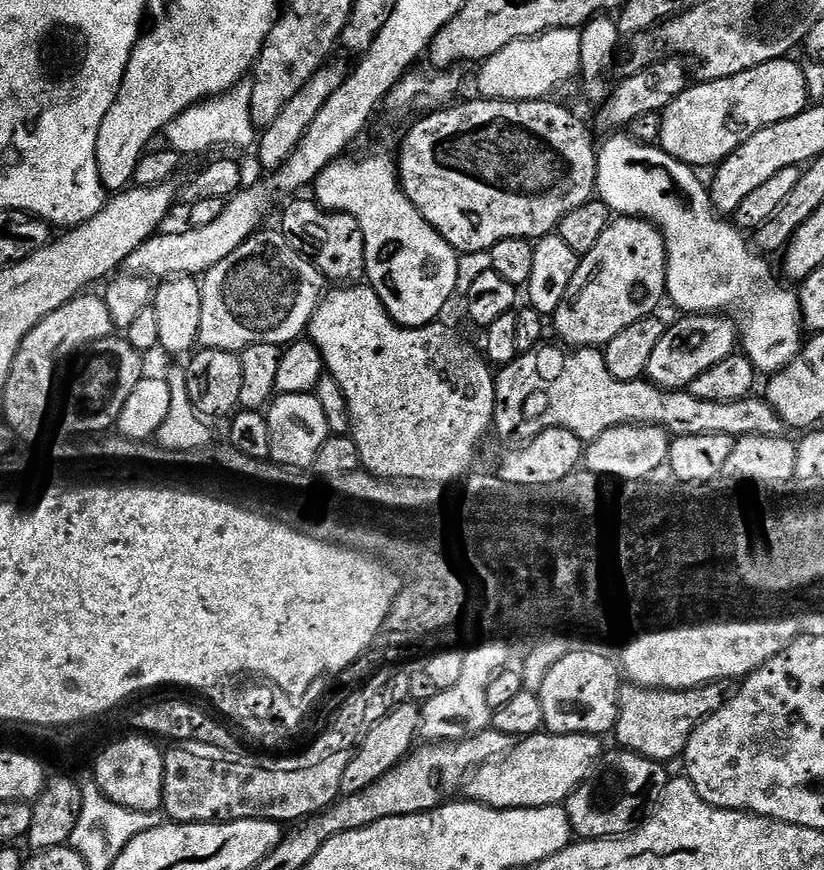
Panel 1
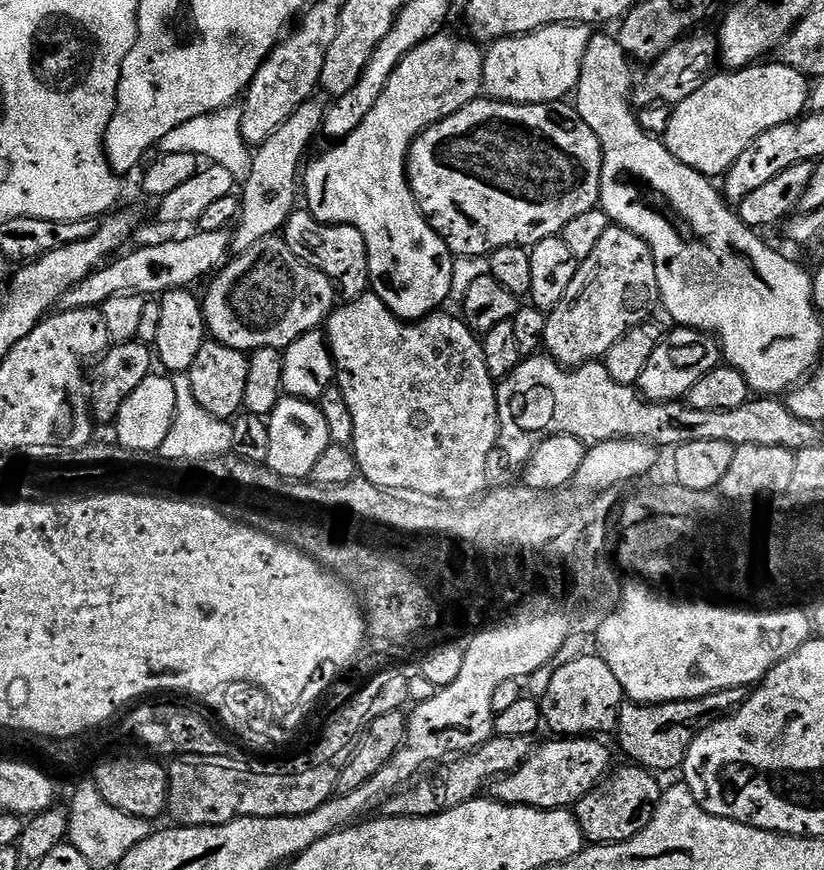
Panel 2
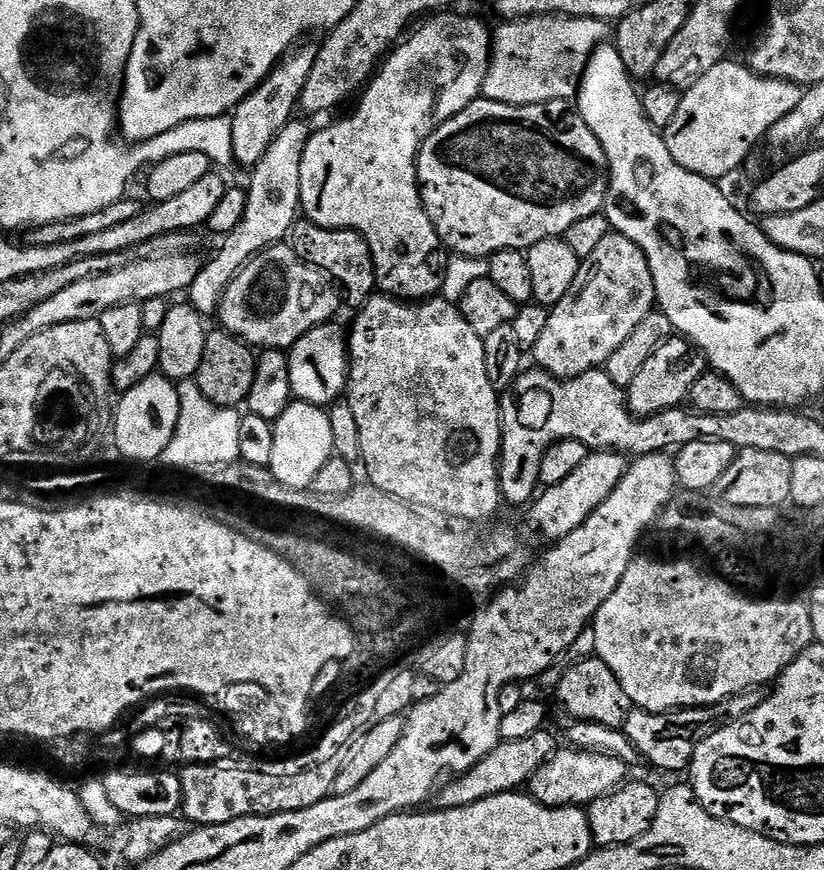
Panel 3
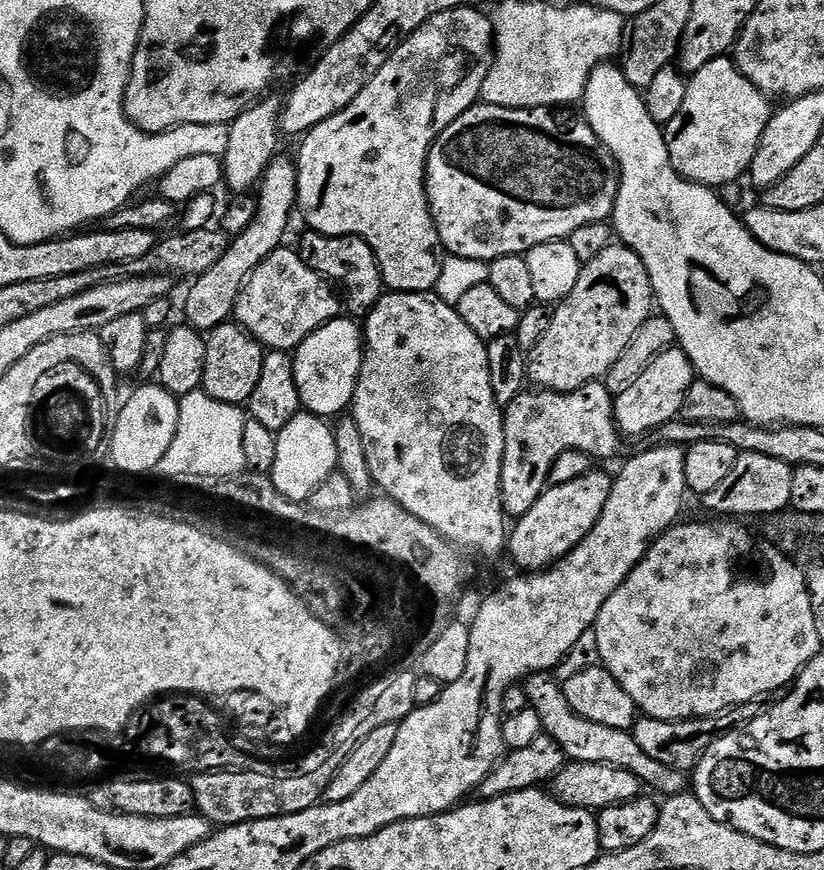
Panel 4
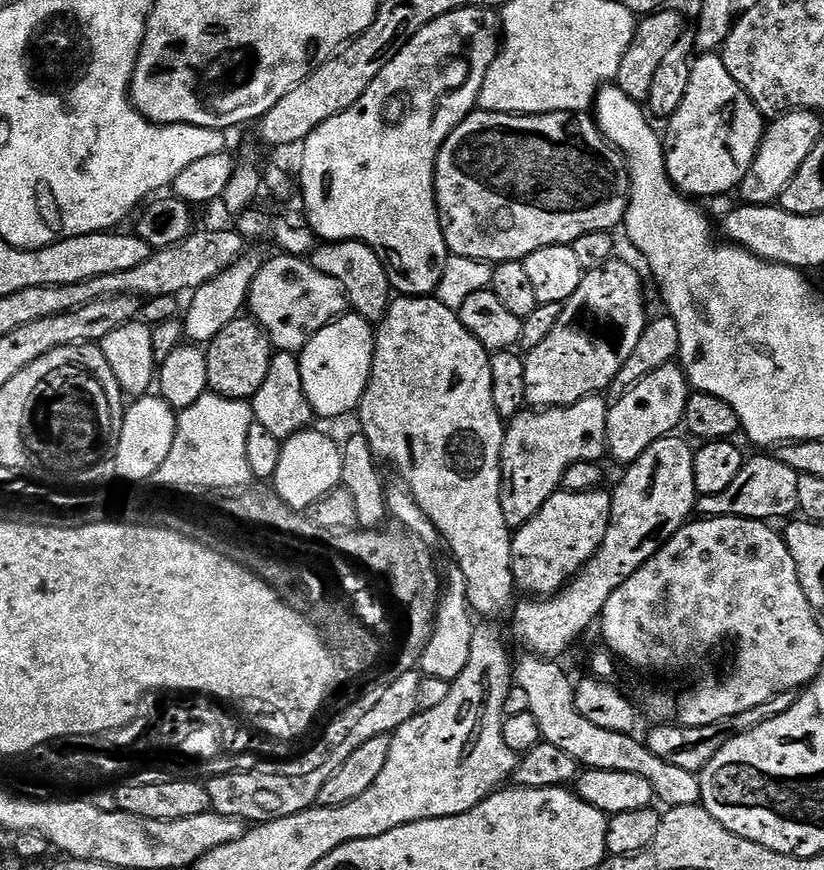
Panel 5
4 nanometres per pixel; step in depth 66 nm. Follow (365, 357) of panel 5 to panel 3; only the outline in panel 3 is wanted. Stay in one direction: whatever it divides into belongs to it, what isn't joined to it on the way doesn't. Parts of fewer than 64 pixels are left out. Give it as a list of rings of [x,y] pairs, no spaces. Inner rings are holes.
[[[329,322],[302,334],[302,338],[298,338],[298,342],[294,342],[288,352],[288,365],[290,366],[290,386],[295,399],[321,406],[335,404],[345,395],[348,387],[348,342],[345,329],[340,329],[336,322]]]

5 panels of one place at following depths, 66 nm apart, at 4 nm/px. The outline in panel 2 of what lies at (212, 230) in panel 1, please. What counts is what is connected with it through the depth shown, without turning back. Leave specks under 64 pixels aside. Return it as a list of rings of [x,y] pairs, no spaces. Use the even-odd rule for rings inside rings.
[[[223,230],[221,232],[193,231],[193,236],[185,240],[164,240],[161,244],[148,244],[145,248],[136,248],[133,252],[125,251],[115,258],[109,259],[107,263],[90,273],[82,282],[78,282],[68,291],[62,301],[65,309],[70,308],[100,308],[115,296],[131,294],[145,298],[156,298],[166,292],[172,292],[175,288],[191,289],[195,280],[211,277],[229,259],[232,247],[232,232]]]

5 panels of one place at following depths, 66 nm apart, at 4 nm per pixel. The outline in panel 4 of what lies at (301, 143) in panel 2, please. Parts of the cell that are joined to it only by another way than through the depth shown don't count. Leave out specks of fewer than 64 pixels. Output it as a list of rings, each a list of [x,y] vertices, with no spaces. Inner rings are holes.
[[[284,154],[277,155],[276,159],[270,162],[255,193],[257,212],[253,222],[240,236],[231,237],[226,254],[222,254],[222,258],[218,258],[218,262],[214,262],[214,266],[210,266],[206,274],[191,281],[192,289],[184,300],[184,316],[188,319],[185,321],[197,332],[207,334],[220,324],[227,324],[233,319],[236,299],[244,289],[245,282],[252,276],[253,270],[262,262],[266,262],[266,258],[285,243],[284,231],[292,220],[292,212],[294,216],[298,208],[297,186],[295,159],[287,160]]]

